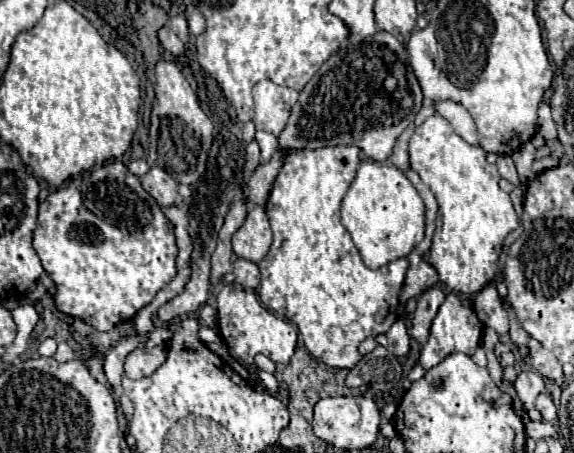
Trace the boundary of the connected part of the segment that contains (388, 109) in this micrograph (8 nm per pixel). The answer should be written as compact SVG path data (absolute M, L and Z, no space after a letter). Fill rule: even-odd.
M386 31L370 35L364 41L348 47L344 55L340 47L300 91L288 123L278 135L276 153L270 157L270 161L260 163L248 175L246 185L242 187L244 199L264 207L268 193L280 175L284 157L300 149L356 145L366 153L366 157L386 161L394 147L394 139L408 125L412 125L420 107L422 91L410 67L408 51L394 35Z

